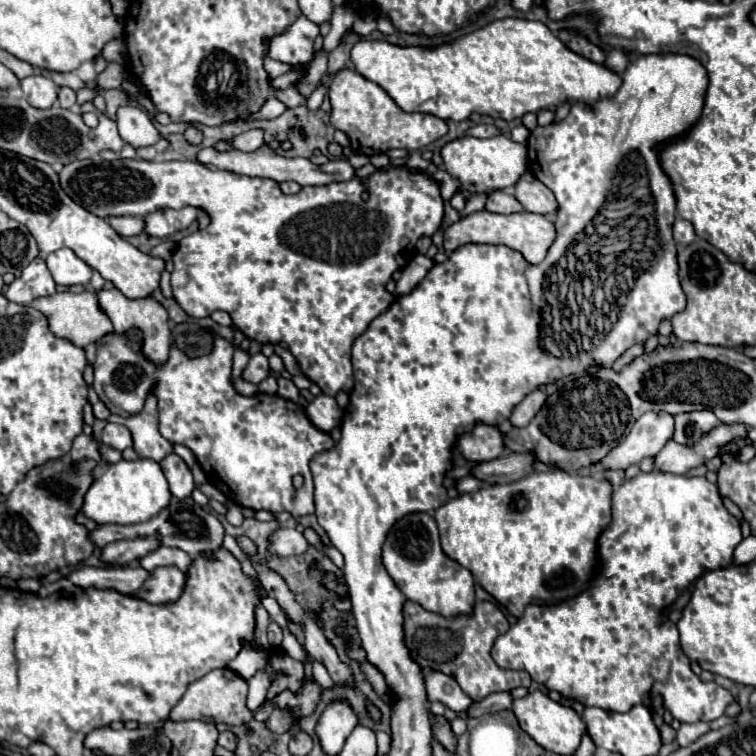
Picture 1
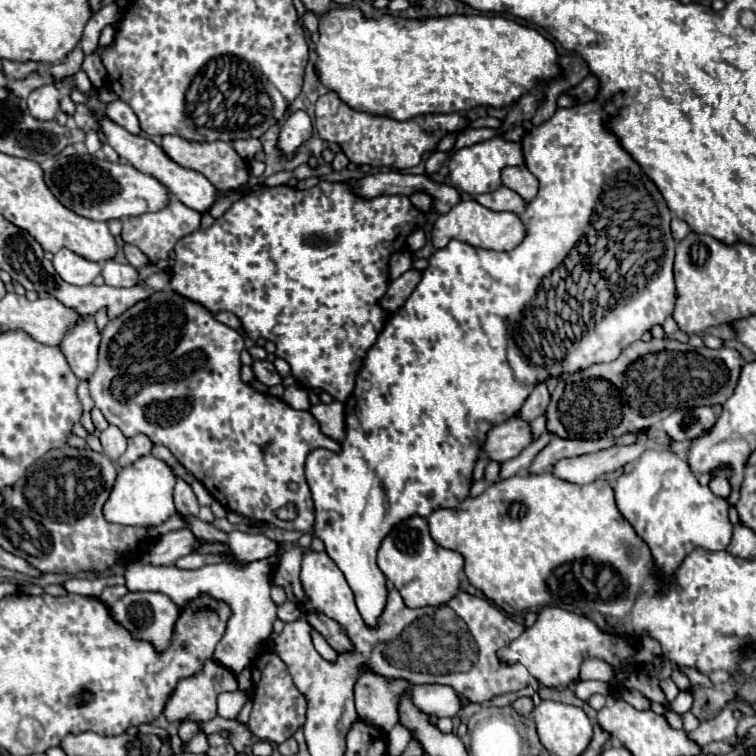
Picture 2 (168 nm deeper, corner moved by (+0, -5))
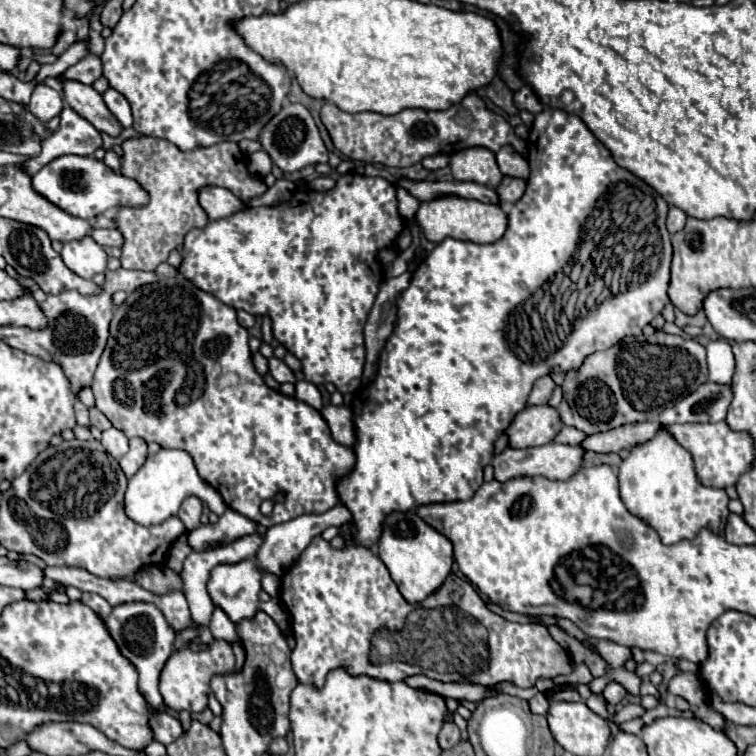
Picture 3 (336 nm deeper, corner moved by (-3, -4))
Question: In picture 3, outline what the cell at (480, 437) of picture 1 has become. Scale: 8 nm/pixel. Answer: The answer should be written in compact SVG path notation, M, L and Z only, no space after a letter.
M541 405L517 413L505 433L509 437L509 447L527 449L553 441L561 427L563 423L557 419L557 411L549 405Z

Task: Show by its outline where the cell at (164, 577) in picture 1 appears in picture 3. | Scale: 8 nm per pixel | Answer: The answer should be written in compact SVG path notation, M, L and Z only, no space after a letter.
M133 601L113 607L111 615L105 619L105 625L115 639L119 651L137 667L139 671L139 691L147 699L147 703L155 709L163 703L159 693L159 677L167 663L167 659L173 653L173 641L175 641L175 629L165 619L163 611L157 609L153 603L145 601Z

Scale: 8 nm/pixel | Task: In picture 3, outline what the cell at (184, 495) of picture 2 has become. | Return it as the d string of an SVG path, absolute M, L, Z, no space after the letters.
M187 497L183 503L181 503L181 509L179 509L179 519L185 523L187 531L191 531L193 527L197 527L201 521L201 499L199 497Z

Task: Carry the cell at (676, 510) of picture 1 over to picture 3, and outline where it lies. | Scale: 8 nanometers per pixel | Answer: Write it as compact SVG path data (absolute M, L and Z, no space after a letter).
M659 431L649 443L635 447L629 453L629 457L623 459L623 463L619 467L619 493L621 493L623 505L635 517L639 517L649 527L653 527L665 545L673 545L683 539L695 539L701 529L709 529L715 535L723 535L723 529L725 529L725 523L729 517L729 509L727 509L729 497L727 497L725 489L705 487L697 479L695 465L693 465L689 451L683 449L675 439L671 439L671 435L667 431Z

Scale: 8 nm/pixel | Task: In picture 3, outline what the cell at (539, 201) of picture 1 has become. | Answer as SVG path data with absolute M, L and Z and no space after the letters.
M503 147L497 153L497 165L499 165L501 173L507 175L507 177L517 177L517 179L527 181L529 175L531 175L529 163L521 155L517 155L511 147Z

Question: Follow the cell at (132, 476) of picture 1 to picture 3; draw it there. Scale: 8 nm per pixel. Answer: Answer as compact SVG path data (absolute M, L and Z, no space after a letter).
M161 449L157 455L147 457L143 467L129 479L129 485L125 491L125 513L135 523L159 525L165 519L177 515L181 501L189 495L197 495L199 499L203 499L215 515L223 515L227 509L221 495L217 495L217 491L213 491L213 487L209 487L209 483L205 483L197 475L197 469L193 467L193 459L189 459L185 451Z

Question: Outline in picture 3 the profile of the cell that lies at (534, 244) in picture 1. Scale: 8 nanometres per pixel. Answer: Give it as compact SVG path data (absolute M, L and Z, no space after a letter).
M441 197L429 203L421 203L417 211L417 221L425 237L433 243L441 243L445 237L473 241L473 243L495 243L507 231L507 213L499 205L461 199L461 197Z

